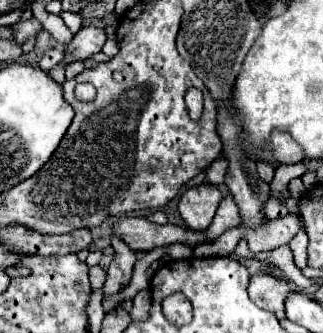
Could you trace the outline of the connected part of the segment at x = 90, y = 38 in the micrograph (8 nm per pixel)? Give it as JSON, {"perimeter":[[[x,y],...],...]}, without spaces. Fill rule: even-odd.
{"perimeter":[[[98,26],[82,28],[78,34],[74,34],[74,38],[72,38],[68,50],[66,50],[70,54],[66,54],[64,60],[50,70],[50,76],[56,78],[58,84],[64,84],[64,70],[66,70],[66,66],[76,62],[76,60],[88,60],[90,56],[102,52],[104,42],[106,42],[104,28],[98,28]]]}

